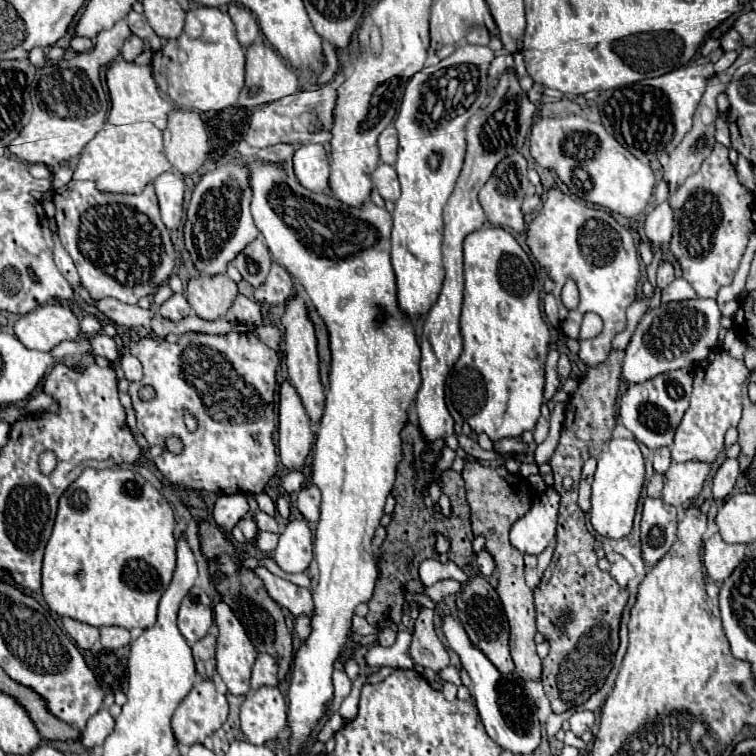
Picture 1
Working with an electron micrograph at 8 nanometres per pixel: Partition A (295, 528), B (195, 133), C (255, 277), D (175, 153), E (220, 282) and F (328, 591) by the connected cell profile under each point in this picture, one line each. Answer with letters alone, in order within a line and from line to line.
A
B D
C
E
F

